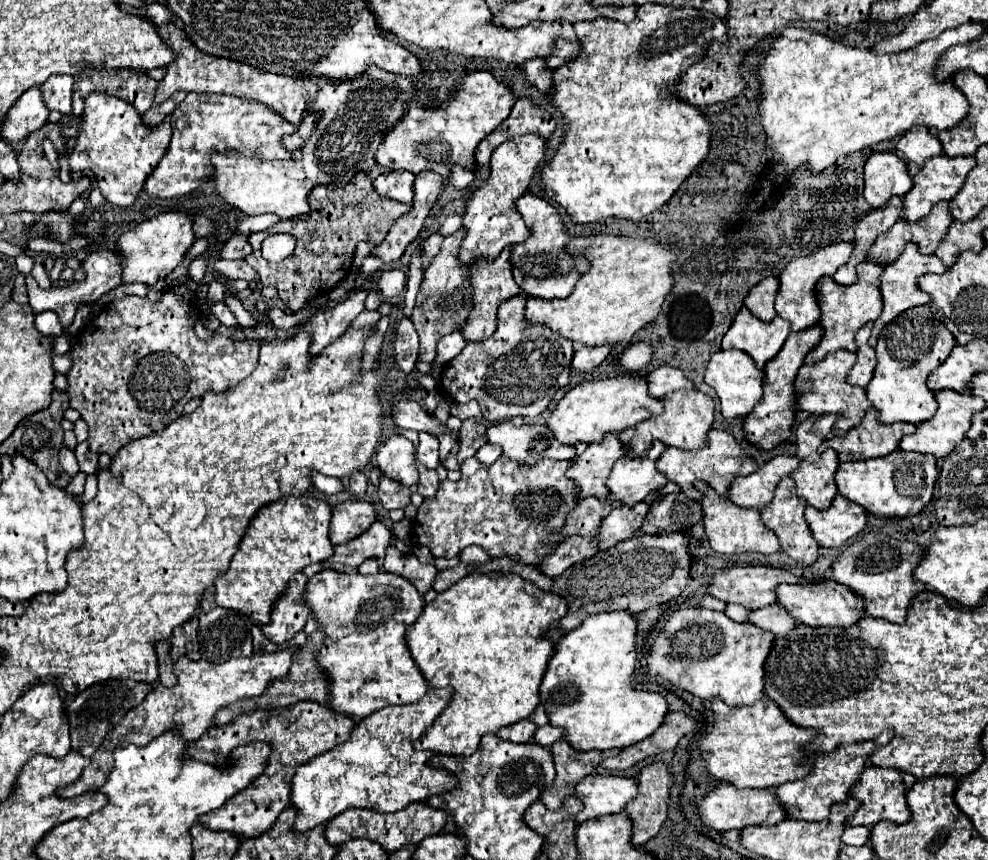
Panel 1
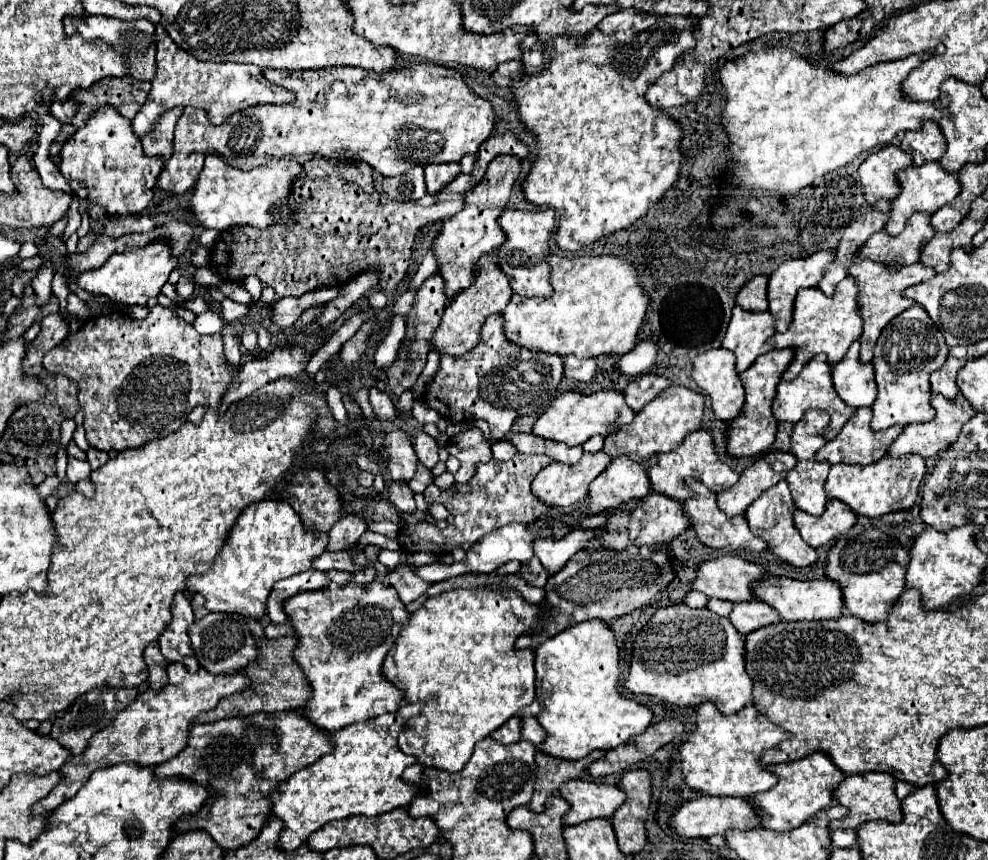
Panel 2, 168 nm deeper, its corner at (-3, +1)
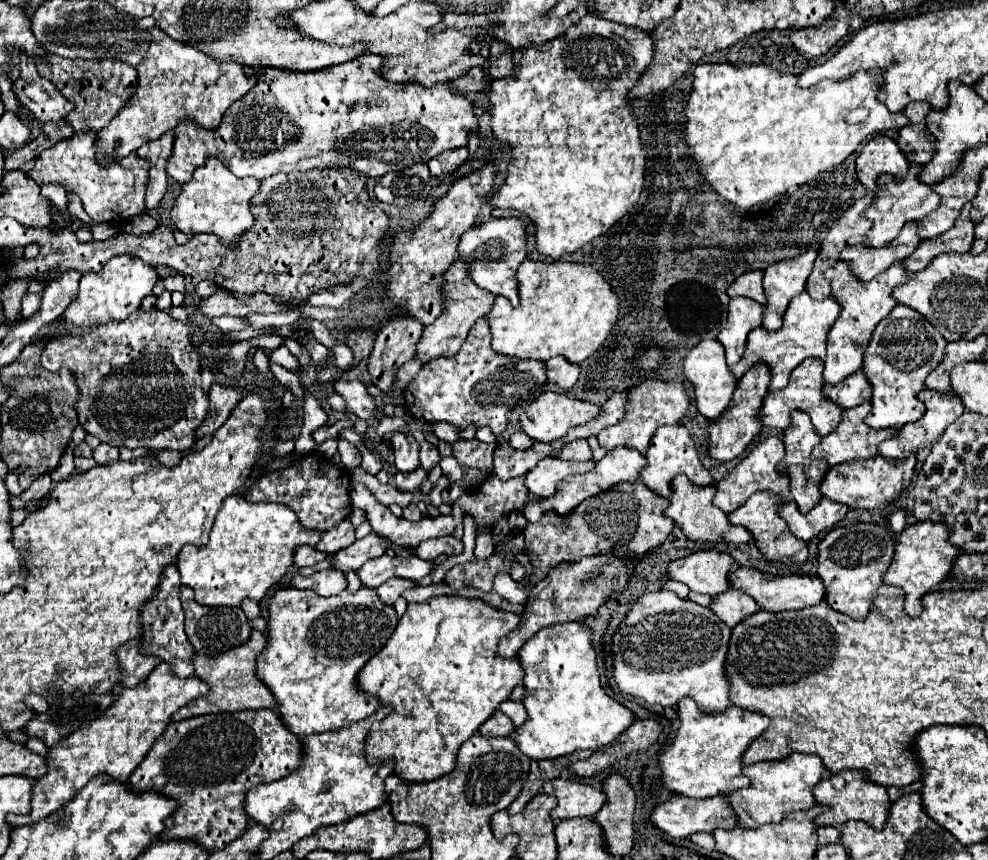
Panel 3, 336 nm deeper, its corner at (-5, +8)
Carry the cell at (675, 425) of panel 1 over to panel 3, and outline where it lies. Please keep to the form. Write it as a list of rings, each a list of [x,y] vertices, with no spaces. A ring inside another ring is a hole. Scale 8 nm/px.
[[[644,380],[630,388],[624,418],[616,426],[608,426],[608,428],[600,430],[596,438],[598,438],[600,446],[606,450],[612,450],[616,446],[626,446],[626,448],[638,450],[644,456],[648,452],[650,438],[654,436],[656,428],[666,426],[666,424],[678,424],[682,420],[682,416],[686,414],[686,408],[688,408],[688,396],[686,396],[682,384]]]

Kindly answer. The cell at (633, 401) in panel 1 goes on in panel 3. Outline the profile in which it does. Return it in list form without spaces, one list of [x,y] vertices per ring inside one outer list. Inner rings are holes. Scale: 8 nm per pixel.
[[[542,392],[520,414],[520,426],[530,438],[548,444],[562,438],[568,428],[590,422],[598,412],[600,406],[596,404],[586,404],[558,392]]]

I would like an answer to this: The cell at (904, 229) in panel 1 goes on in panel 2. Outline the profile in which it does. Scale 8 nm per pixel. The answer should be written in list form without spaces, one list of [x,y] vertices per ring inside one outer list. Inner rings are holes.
[[[914,213],[906,229],[892,237],[886,231],[878,231],[872,235],[864,247],[858,251],[860,259],[870,259],[870,261],[882,261],[886,265],[910,265],[920,259],[922,247],[934,237],[934,227],[930,223],[928,213]]]

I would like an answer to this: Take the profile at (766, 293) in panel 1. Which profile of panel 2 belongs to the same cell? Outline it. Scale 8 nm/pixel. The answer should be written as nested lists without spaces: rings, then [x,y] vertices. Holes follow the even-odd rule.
[[[758,275],[756,279],[748,281],[740,295],[736,297],[736,305],[746,311],[768,311],[768,277]]]

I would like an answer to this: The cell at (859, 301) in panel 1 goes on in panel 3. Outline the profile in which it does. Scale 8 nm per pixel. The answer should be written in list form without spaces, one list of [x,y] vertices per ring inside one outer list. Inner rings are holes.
[[[808,292],[798,294],[790,302],[790,306],[784,314],[784,324],[778,332],[766,332],[764,328],[754,328],[754,332],[750,332],[742,360],[736,362],[734,366],[730,366],[730,372],[734,374],[736,380],[740,380],[752,366],[762,362],[770,368],[770,374],[772,374],[770,392],[786,388],[790,372],[802,360],[806,360],[806,358],[820,358],[822,360],[824,358],[824,354],[826,354],[826,332],[830,330],[830,324],[834,324],[834,320],[838,318],[838,312],[840,312],[840,308],[832,296],[820,302],[820,300],[810,298]]]

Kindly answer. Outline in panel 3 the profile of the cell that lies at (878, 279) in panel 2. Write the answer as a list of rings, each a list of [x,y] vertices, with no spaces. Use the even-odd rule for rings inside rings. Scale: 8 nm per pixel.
[[[842,260],[826,270],[826,278],[830,280],[830,286],[832,286],[832,296],[842,306],[842,312],[828,330],[826,358],[824,358],[824,372],[822,372],[824,382],[838,384],[846,376],[850,376],[862,368],[862,356],[864,356],[866,344],[870,342],[870,336],[872,336],[876,324],[882,318],[886,318],[890,314],[890,310],[896,306],[894,298],[892,298],[892,290],[896,286],[904,284],[906,276],[908,276],[908,272],[902,268],[902,264],[892,264],[892,268],[878,274],[870,282],[854,280],[854,276],[850,276],[850,268],[846,268],[846,264],[842,264]]]

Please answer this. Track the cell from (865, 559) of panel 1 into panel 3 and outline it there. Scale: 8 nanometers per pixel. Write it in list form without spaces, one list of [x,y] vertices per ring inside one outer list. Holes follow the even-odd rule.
[[[848,524],[832,528],[818,542],[818,578],[826,588],[826,604],[836,610],[862,620],[872,604],[874,592],[882,586],[882,572],[894,556],[894,540],[888,530],[878,524]]]

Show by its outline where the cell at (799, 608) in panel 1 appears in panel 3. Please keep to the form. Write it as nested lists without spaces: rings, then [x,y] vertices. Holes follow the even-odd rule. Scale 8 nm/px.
[[[732,568],[730,570],[730,586],[736,590],[742,590],[744,594],[752,596],[756,600],[756,604],[762,610],[768,612],[780,612],[780,610],[798,610],[798,608],[806,608],[806,606],[814,606],[820,604],[824,600],[824,584],[816,578],[816,576],[780,576],[780,578],[768,578],[762,572],[754,570],[754,568]]]

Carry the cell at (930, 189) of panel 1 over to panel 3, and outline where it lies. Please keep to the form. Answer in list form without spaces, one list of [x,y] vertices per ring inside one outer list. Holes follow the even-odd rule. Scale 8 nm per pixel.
[[[912,164],[908,176],[902,182],[896,182],[896,180],[892,180],[892,176],[886,176],[886,174],[878,176],[878,180],[876,180],[878,192],[876,192],[872,204],[864,210],[864,218],[872,220],[872,228],[868,230],[868,234],[864,236],[864,240],[860,242],[862,246],[878,248],[878,246],[890,244],[890,240],[894,240],[898,236],[898,232],[902,230],[902,226],[906,222],[922,220],[924,216],[928,216],[938,206],[938,196],[930,190],[930,186],[926,186],[926,184],[922,184],[918,180],[918,170],[920,168],[922,166]]]

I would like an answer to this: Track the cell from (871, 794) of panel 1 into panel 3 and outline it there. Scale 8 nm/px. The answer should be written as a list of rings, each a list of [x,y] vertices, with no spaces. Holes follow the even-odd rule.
[[[844,770],[840,774],[830,774],[824,776],[818,782],[818,788],[812,790],[816,804],[824,804],[830,810],[822,812],[820,816],[816,816],[816,824],[818,826],[842,826],[848,820],[862,820],[866,822],[870,828],[882,828],[882,824],[886,824],[888,818],[888,810],[890,810],[890,800],[888,800],[888,792],[886,788],[882,788],[880,784],[870,782],[862,772],[854,772],[854,770]]]

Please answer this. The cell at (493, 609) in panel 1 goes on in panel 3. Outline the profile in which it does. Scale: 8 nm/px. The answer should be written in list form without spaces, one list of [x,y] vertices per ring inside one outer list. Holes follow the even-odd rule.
[[[438,596],[424,604],[408,604],[386,646],[358,672],[358,690],[368,692],[382,706],[392,708],[392,716],[388,714],[382,722],[374,722],[376,728],[368,730],[364,744],[366,762],[382,764],[390,760],[394,762],[394,774],[410,784],[450,774],[460,744],[476,734],[478,726],[490,718],[498,704],[510,700],[512,688],[522,682],[522,668],[516,658],[504,660],[496,654],[498,640],[512,632],[518,622],[518,614],[500,612],[482,600],[460,596]]]

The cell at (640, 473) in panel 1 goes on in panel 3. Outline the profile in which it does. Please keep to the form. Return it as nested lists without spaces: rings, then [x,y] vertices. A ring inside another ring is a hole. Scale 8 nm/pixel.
[[[618,446],[614,450],[610,450],[600,462],[596,462],[594,470],[586,472],[586,474],[578,474],[578,476],[566,476],[558,488],[556,488],[556,494],[552,498],[534,498],[530,500],[524,506],[522,513],[529,522],[538,522],[538,518],[544,514],[544,510],[554,510],[558,514],[570,514],[572,508],[576,508],[576,504],[580,504],[582,500],[590,498],[590,496],[596,496],[598,492],[614,486],[616,482],[622,482],[622,480],[638,480],[640,476],[640,470],[646,466],[646,458],[640,454],[640,452],[634,452],[630,448],[624,448],[624,446]]]

